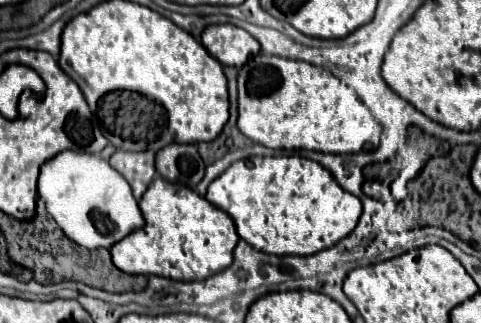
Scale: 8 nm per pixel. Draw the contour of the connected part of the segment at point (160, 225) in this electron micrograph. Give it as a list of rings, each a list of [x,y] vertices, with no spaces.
[[[156,177],[140,201],[146,225],[112,247],[114,265],[130,275],[160,275],[176,281],[198,281],[178,277],[210,277],[232,265],[238,233],[232,217],[216,209],[186,185]]]

